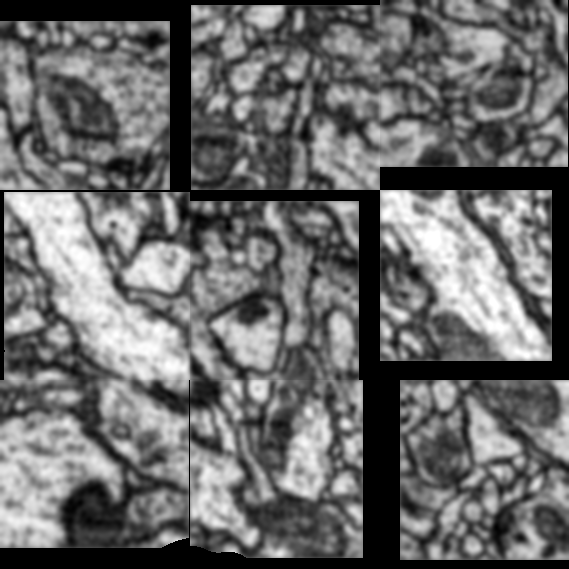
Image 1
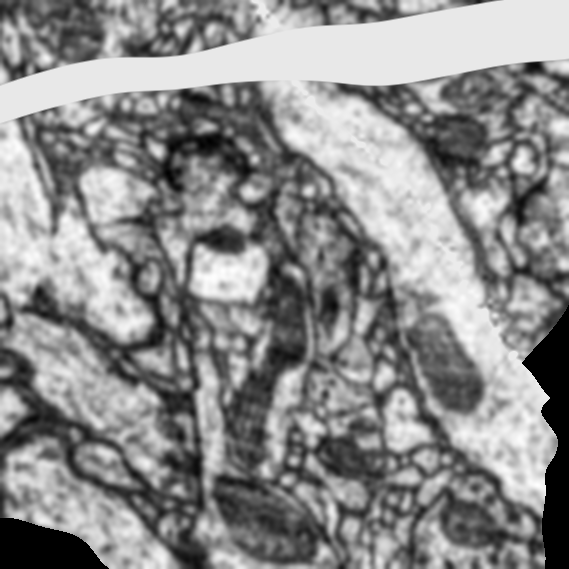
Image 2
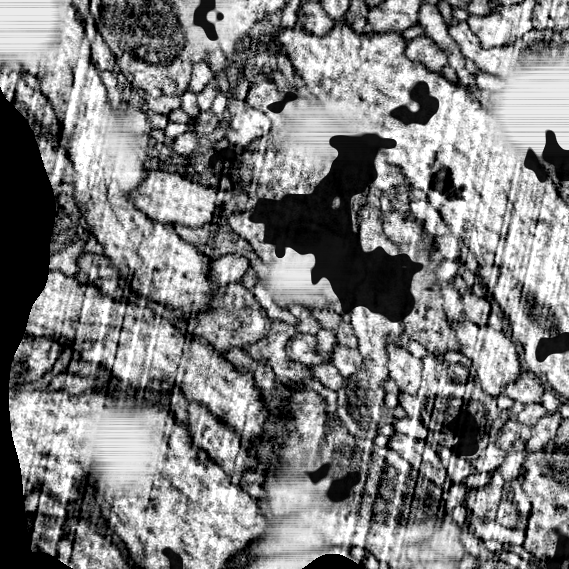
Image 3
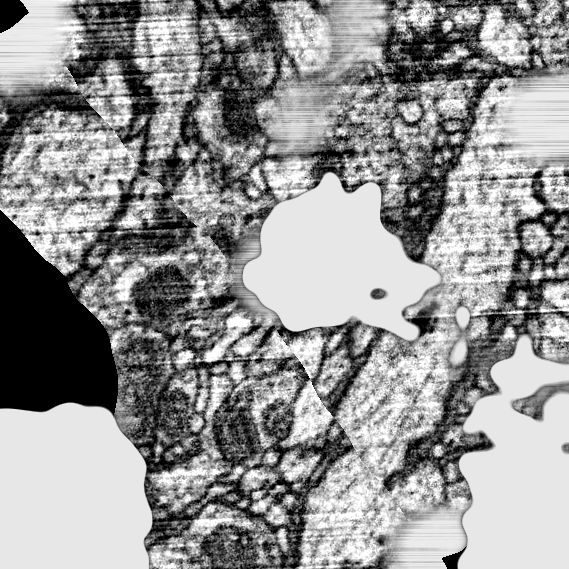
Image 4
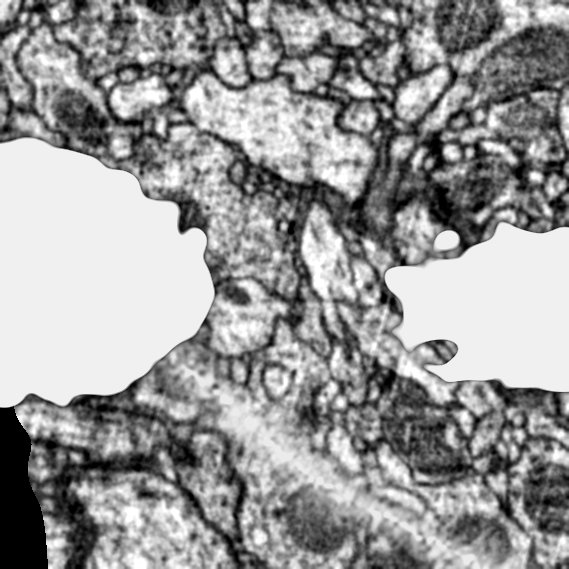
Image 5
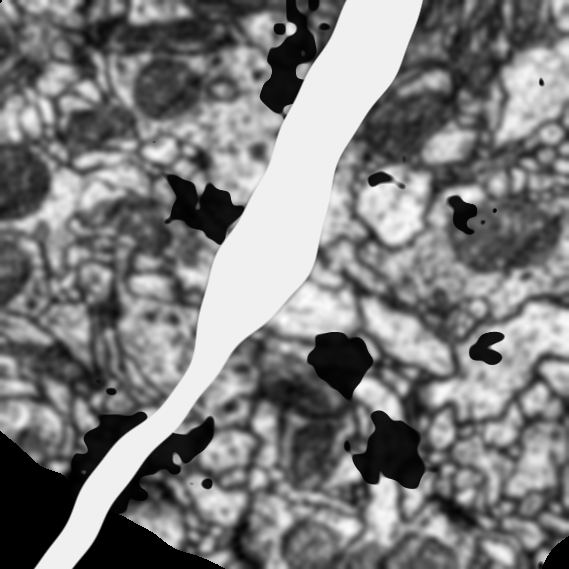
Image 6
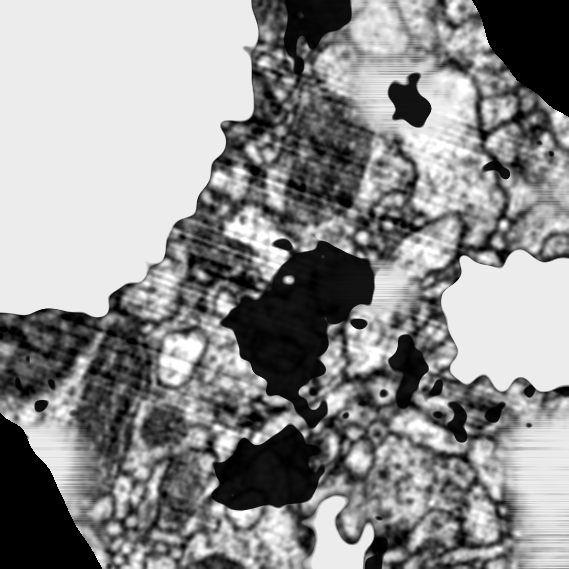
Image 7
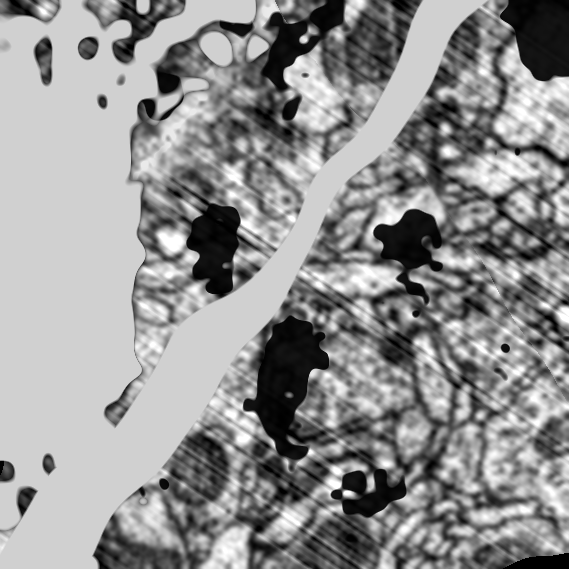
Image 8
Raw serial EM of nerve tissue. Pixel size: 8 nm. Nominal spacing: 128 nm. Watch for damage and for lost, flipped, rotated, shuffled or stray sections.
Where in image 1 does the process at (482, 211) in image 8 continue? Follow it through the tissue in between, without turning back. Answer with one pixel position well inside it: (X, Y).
(445, 394)

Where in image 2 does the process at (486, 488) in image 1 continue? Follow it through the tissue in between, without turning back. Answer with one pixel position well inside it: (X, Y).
(408, 478)

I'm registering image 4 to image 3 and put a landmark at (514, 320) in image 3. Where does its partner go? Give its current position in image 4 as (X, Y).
(339, 455)

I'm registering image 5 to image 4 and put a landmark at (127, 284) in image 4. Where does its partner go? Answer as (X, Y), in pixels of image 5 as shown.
(294, 551)

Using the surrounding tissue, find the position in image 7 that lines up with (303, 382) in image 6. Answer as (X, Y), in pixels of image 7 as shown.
(425, 417)

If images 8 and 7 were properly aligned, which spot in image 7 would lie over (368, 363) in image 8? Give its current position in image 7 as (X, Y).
(415, 455)

